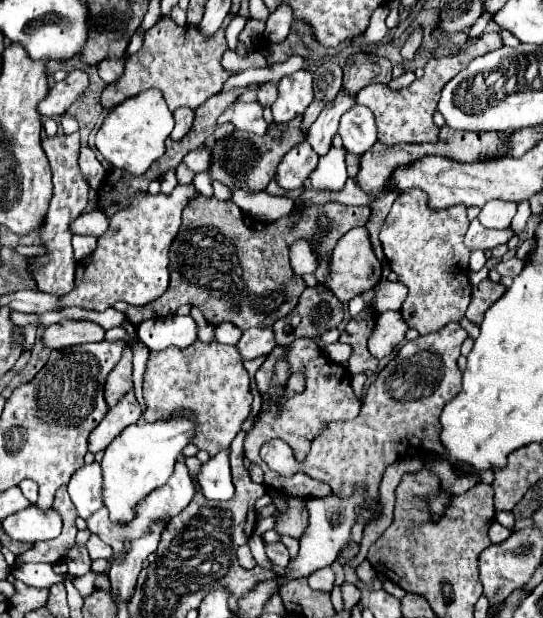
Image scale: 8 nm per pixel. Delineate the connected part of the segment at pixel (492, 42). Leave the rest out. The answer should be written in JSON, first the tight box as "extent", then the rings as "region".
{"extent":[359,33,501,147],"region":[[[483,33],[467,49],[461,49],[457,55],[429,59],[425,65],[425,75],[421,79],[415,79],[409,87],[391,91],[387,85],[367,85],[365,89],[361,89],[359,103],[373,111],[375,123],[379,129],[379,141],[389,147],[399,143],[435,143],[439,137],[439,129],[433,123],[433,113],[437,109],[437,99],[443,85],[449,79],[453,79],[461,69],[465,69],[471,59],[475,59],[477,55],[495,51],[499,47],[501,47],[501,41],[497,33]]]}

